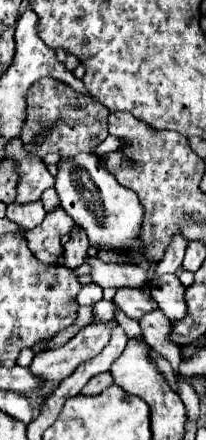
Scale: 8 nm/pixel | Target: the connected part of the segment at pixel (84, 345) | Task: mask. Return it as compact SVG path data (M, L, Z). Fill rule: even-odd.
M91 324L85 330L77 332L65 346L37 354L33 358L29 370L35 376L43 376L45 380L61 382L69 374L73 374L73 370L81 362L91 360L107 346L109 332L111 332L111 326Z

